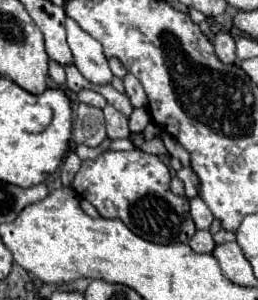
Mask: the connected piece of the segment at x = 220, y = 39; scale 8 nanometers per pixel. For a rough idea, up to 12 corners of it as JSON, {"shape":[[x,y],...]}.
{"shape":[[219,31],[213,45],[219,61],[233,65],[235,41]]}

